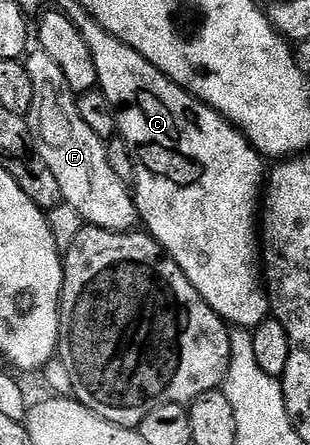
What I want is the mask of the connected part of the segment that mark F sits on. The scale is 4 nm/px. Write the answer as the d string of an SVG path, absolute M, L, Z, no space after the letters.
M38 48L26 55L25 65L29 80L33 80L33 104L26 109L25 117L35 141L34 153L38 161L44 162L49 172L57 176L60 199L77 208L84 223L106 230L134 231L135 221L138 223L141 218L136 199L133 194L131 199L128 183L122 182L117 172L109 168L104 139L95 135L93 128L81 120L79 103L65 80L65 72L61 72L56 62Z

